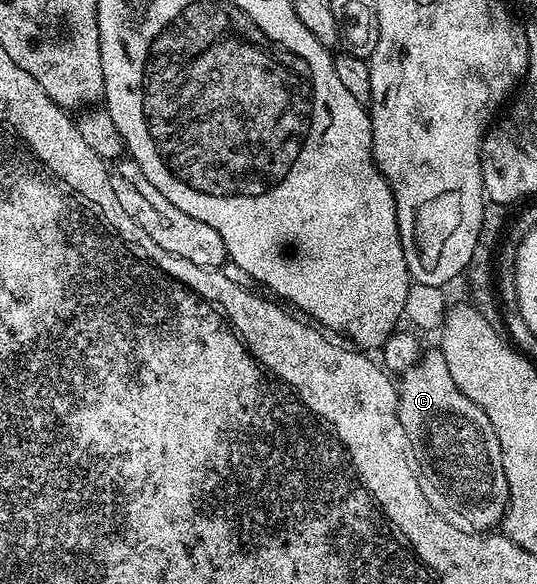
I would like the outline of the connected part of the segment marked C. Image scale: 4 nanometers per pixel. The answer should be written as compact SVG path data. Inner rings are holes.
M441 349L423 350L415 365L407 368L401 379L396 387L398 393L396 423L397 426L402 426L402 431L410 442L420 493L424 493L435 516L456 529L471 533L486 533L497 528L506 513L510 494L508 481L504 477L500 441L496 437L496 429L492 429L492 421L488 421L480 405L476 405L468 397L464 397L464 393L460 393L456 381L452 381L452 373L448 373L448 361L444 361Z

